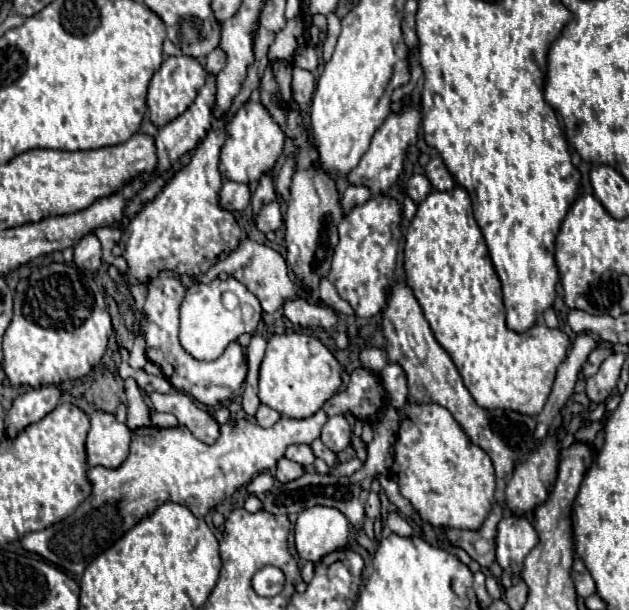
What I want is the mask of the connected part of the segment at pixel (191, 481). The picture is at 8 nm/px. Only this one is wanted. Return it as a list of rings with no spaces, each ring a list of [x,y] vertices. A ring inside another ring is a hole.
[[[359,367],[351,373],[349,387],[343,393],[333,395],[315,415],[307,419],[281,417],[269,429],[263,429],[247,419],[239,419],[235,427],[221,425],[221,435],[215,445],[201,443],[187,427],[139,427],[133,431],[131,453],[119,469],[91,467],[87,471],[91,495],[63,521],[53,523],[43,531],[23,535],[19,543],[23,545],[23,549],[41,555],[67,573],[81,575],[91,559],[95,559],[117,539],[121,539],[157,505],[175,501],[191,509],[197,517],[205,517],[211,509],[217,509],[219,503],[233,497],[233,491],[245,487],[255,475],[277,465],[289,445],[313,443],[319,437],[327,417],[351,413],[359,419],[375,419],[377,411],[385,403],[387,395],[381,387],[379,375]]]

